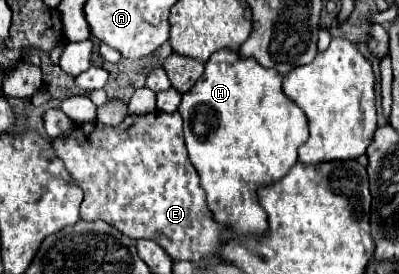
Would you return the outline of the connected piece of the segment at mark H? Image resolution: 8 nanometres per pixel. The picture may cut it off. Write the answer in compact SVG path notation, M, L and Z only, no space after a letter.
M220 49L216 51L208 63L206 69L200 77L200 81L196 81L196 85L182 95L182 105L178 109L178 113L184 119L184 139L186 139L186 149L188 149L188 159L194 165L194 169L200 175L200 187L206 191L206 205L210 209L210 215L216 223L220 223L224 227L222 231L222 239L230 241L234 235L264 235L268 231L268 217L266 211L260 207L258 197L256 197L256 189L258 187L266 187L278 179L282 179L288 169L298 161L298 147L308 139L308 121L302 115L302 109L298 109L292 101L288 101L288 97L282 93L282 77L276 73L276 69L264 69L262 65L258 65L252 59L240 59L240 55L236 51L228 51L228 49Z

